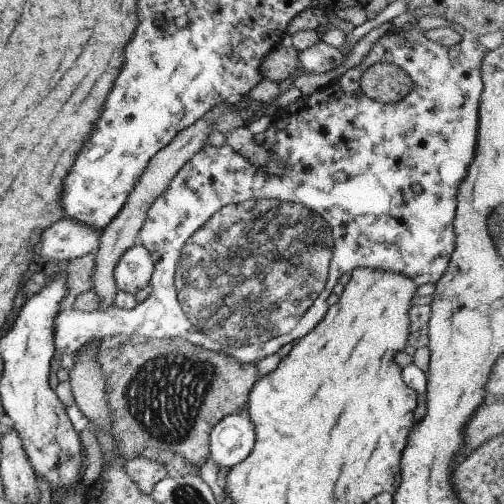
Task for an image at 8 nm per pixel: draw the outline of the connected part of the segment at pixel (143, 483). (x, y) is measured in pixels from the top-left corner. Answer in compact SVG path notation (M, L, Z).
M145 456L126 460L123 464L123 472L133 480L143 494L147 495L150 494L153 485L166 476L166 471L161 463L148 460Z

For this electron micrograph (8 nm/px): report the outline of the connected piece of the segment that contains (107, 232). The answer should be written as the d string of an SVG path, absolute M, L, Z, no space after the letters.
M201 117L177 133L165 148L161 148L157 154L154 154L152 159L145 165L145 170L139 176L139 180L135 182L133 190L127 195L123 208L119 210L117 216L107 224L103 234L99 236L99 244L95 250L95 262L91 274L91 290L99 298L99 310L107 310L107 308L114 306L113 296L115 296L117 288L113 278L113 268L121 258L121 254L137 244L137 232L139 232L139 228L143 224L149 205L163 192L163 189L171 182L173 176L179 172L179 168L201 147L205 146L208 134L215 130L212 125L214 124L210 120Z

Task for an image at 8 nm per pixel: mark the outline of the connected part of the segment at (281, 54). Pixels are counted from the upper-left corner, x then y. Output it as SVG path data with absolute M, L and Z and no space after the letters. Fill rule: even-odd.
M279 44L259 64L261 78L271 80L271 82L285 80L291 72L294 73L298 68L298 52L292 45L284 47Z

